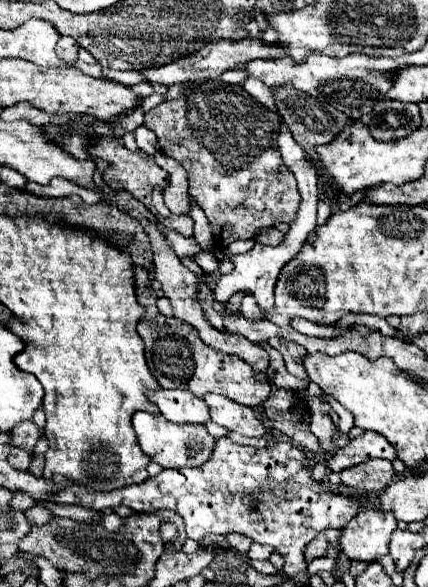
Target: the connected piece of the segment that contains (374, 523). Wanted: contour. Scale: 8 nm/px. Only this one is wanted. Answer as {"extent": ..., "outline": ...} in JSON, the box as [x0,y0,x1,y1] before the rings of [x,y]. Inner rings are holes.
{"extent":[339,508,397,562],"outline":[[[373,508],[363,510],[341,530],[339,548],[351,560],[375,562],[389,552],[389,540],[395,528],[397,520],[393,514]]]}

